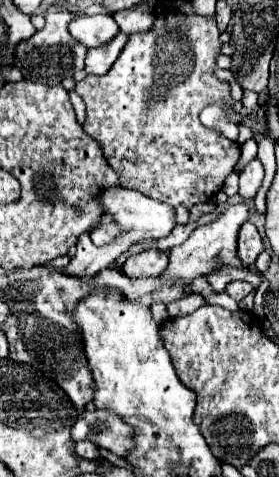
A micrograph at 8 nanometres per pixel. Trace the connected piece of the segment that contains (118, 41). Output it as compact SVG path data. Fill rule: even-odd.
M118 33L118 37L114 37L106 47L88 49L88 53L86 53L86 73L88 75L106 75L108 69L118 59L120 51L124 49L126 41L128 41L128 35Z

